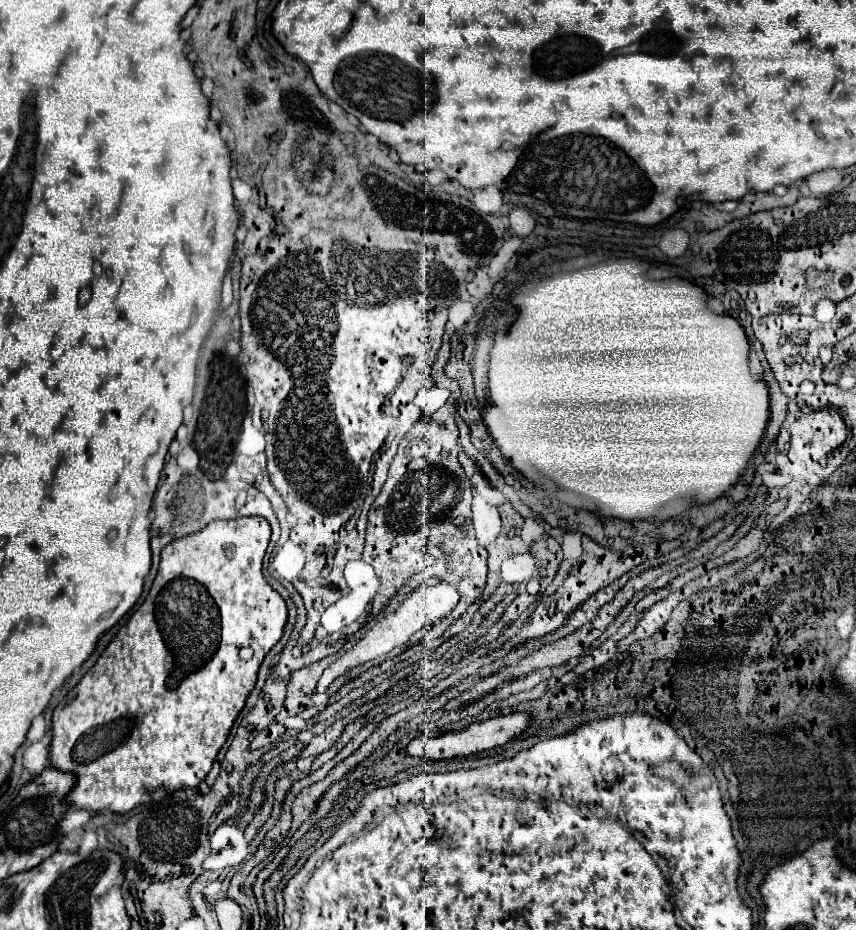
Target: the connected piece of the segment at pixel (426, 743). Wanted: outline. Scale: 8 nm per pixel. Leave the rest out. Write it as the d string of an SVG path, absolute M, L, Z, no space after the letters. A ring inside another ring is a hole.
M528 713L494 715L488 721L472 723L470 727L466 727L462 731L448 731L448 733L442 733L438 737L428 737L427 734L422 733L408 743L406 751L412 757L423 758L424 754L426 757L430 757L430 759L452 759L452 757L458 757L458 755L472 755L472 753L480 753L480 751L486 751L486 749L504 745L508 739L520 735L528 727L528 721L530 721L530 715Z

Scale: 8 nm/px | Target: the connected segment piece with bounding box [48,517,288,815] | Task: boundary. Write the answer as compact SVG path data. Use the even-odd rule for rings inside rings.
M240 517L236 521L212 521L204 531L188 535L188 537L178 539L178 541L172 541L170 545L164 547L162 561L160 561L160 567L158 567L158 575L156 575L154 585L152 585L148 597L144 599L144 603L134 611L134 615L128 619L122 633L106 647L102 657L98 657L98 661L90 669L90 673L86 673L80 679L80 683L66 695L66 699L54 709L52 741L50 741L50 755L48 755L50 765L56 767L62 773L70 773L70 771L76 773L76 785L64 797L66 805L70 805L72 809L82 809L82 811L94 813L94 815L104 813L104 811L126 813L126 811L134 809L136 805L142 805L142 803L150 801L150 797L146 797L144 791L142 791L146 785L154 785L156 793L160 797L164 797L172 791L178 791L178 789L184 789L184 787L196 787L200 781L204 781L204 777L212 769L212 763L214 763L218 751L222 749L222 745L224 745L224 741L230 733L230 727L232 727L236 715L242 711L242 707L246 703L246 697L256 683L256 673L258 673L258 667L260 667L262 659L282 637L282 629L284 629L286 619L288 619L288 609L286 609L284 599L266 583L266 579L262 575L262 559L264 559L268 543L270 543L268 521L264 521L262 517ZM176 577L188 577L186 585L168 585ZM242 647L250 647L254 651L254 655L246 661L240 659L240 649ZM176 663L182 665L184 675L172 675Z

